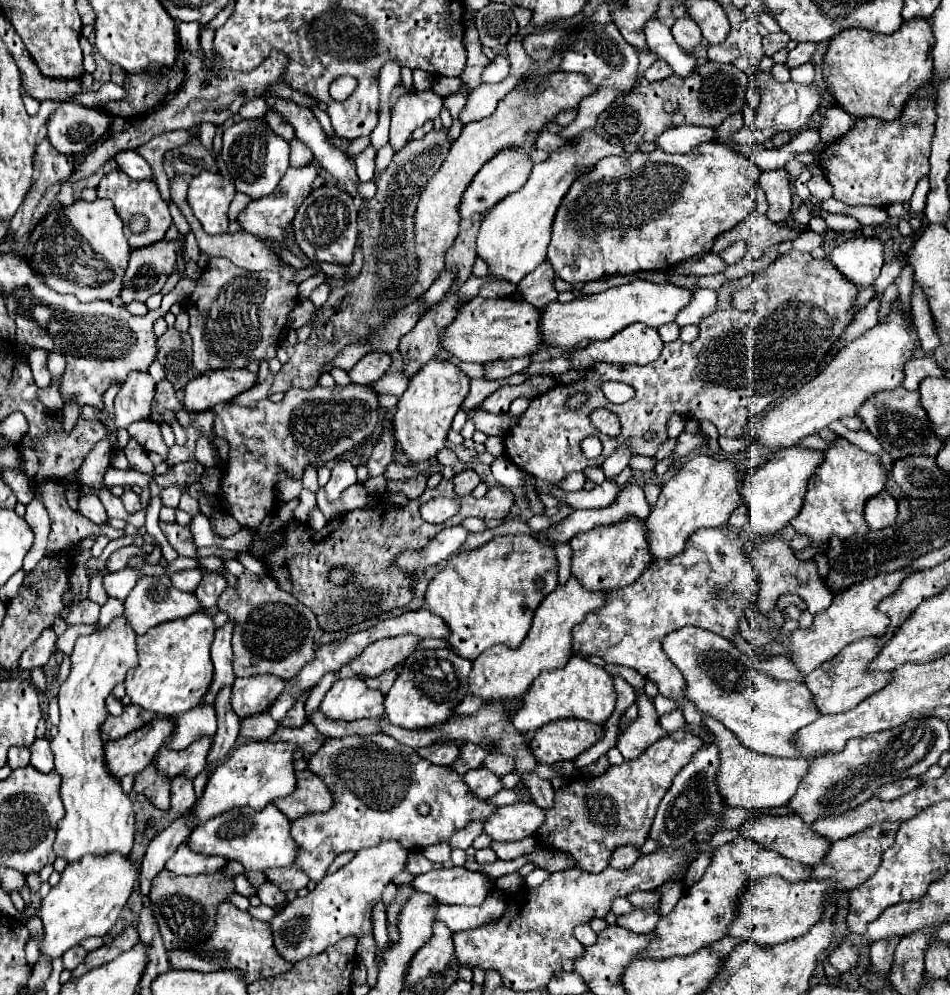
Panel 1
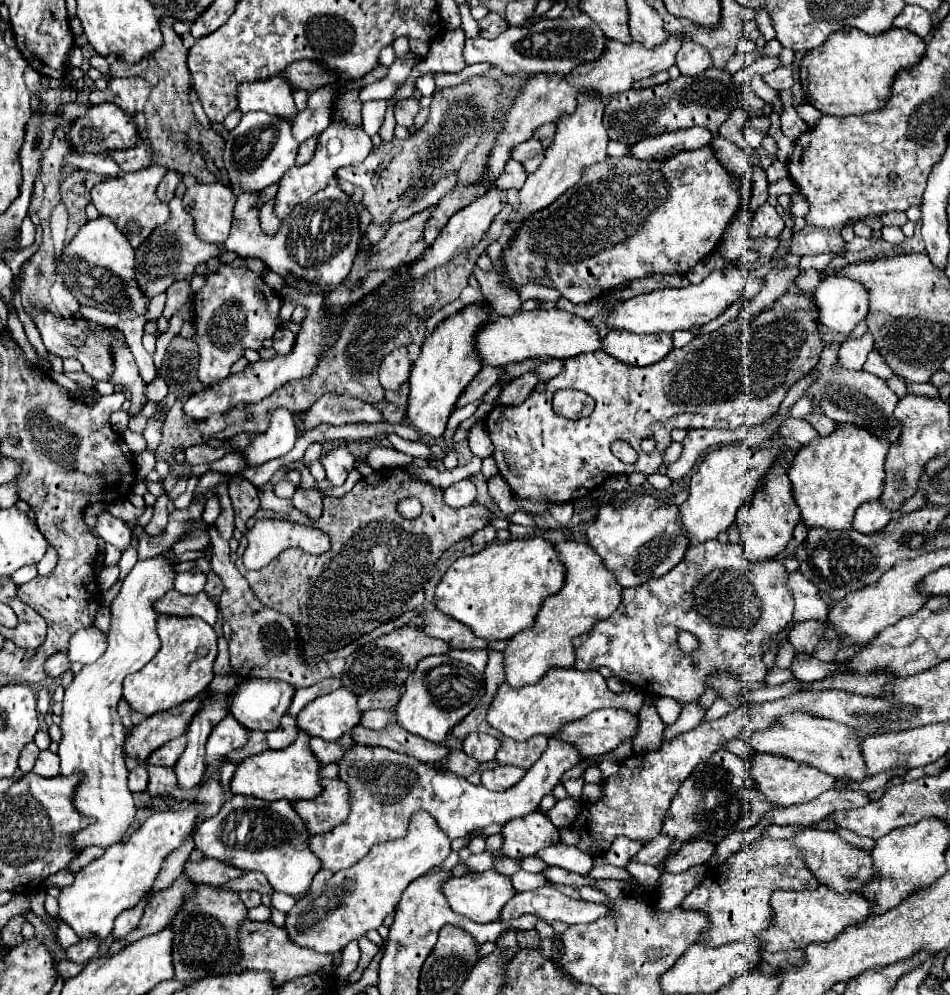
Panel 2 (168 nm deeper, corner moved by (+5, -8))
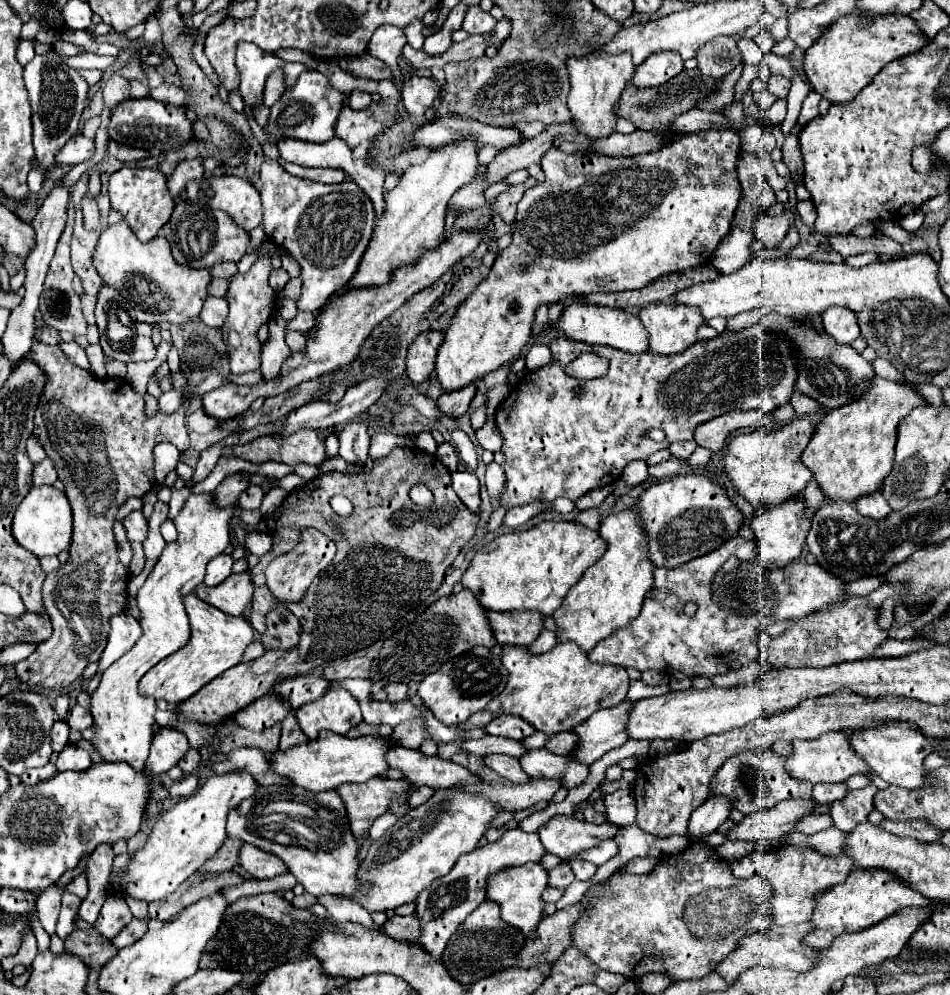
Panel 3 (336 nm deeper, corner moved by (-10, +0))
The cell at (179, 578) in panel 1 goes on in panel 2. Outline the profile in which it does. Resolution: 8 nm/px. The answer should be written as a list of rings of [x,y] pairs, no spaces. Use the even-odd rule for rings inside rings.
[[[185,571],[175,577],[175,591],[183,595],[197,595],[205,587],[205,573],[201,571]]]

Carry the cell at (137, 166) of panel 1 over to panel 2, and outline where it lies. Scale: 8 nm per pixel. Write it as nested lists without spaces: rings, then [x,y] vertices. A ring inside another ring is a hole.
[[[69,151],[65,155],[65,163],[75,165],[79,169],[87,169],[87,171],[99,173],[99,175],[105,175],[105,177],[119,177],[121,175],[119,165],[107,153],[95,155],[95,153],[75,153],[75,151]]]

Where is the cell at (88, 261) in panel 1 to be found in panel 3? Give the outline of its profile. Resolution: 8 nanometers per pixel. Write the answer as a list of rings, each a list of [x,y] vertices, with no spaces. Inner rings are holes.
[[[120,221],[100,235],[94,251],[94,267],[100,271],[104,283],[116,287],[128,305],[136,311],[136,319],[144,323],[188,323],[200,315],[200,309],[208,297],[208,285],[212,281],[210,269],[182,267],[170,253],[166,237],[158,235],[148,243],[138,241],[128,223]]]

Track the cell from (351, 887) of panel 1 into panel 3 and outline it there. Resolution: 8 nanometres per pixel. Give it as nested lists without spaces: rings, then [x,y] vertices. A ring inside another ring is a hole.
[[[438,789],[426,803],[408,811],[386,833],[374,841],[358,871],[362,883],[370,881],[370,889],[360,889],[350,899],[364,905],[368,911],[388,911],[404,903],[416,901],[420,891],[430,887],[438,877],[446,875],[460,855],[478,847],[478,841],[490,829],[492,819],[502,811],[482,793],[468,789]]]

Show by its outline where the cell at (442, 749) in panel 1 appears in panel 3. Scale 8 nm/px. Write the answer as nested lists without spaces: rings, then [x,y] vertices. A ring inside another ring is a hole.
[[[486,755],[484,761],[486,761],[486,765],[490,769],[494,769],[498,775],[510,779],[512,783],[530,783],[532,781],[532,777],[522,771],[520,761],[516,757],[510,757],[510,755]]]

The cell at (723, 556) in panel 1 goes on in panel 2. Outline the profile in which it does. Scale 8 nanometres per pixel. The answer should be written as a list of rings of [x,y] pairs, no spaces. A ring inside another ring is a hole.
[[[713,539],[705,541],[699,547],[689,547],[685,559],[667,575],[649,579],[647,583],[637,587],[623,589],[621,605],[617,607],[617,611],[609,619],[595,623],[595,627],[589,629],[585,635],[577,635],[573,639],[573,647],[577,653],[575,667],[599,669],[605,665],[613,671],[613,675],[617,675],[625,683],[631,683],[641,693],[653,697],[671,697],[679,705],[697,701],[705,691],[705,677],[719,669],[729,669],[736,675],[750,674],[762,681],[767,673],[763,665],[763,641],[779,635],[793,619],[793,595],[785,587],[785,575],[785,567],[775,559],[745,559],[745,549],[739,543],[719,543],[717,539]],[[679,631],[689,631],[701,641],[697,653],[689,657],[681,657],[677,653],[675,641]]]

